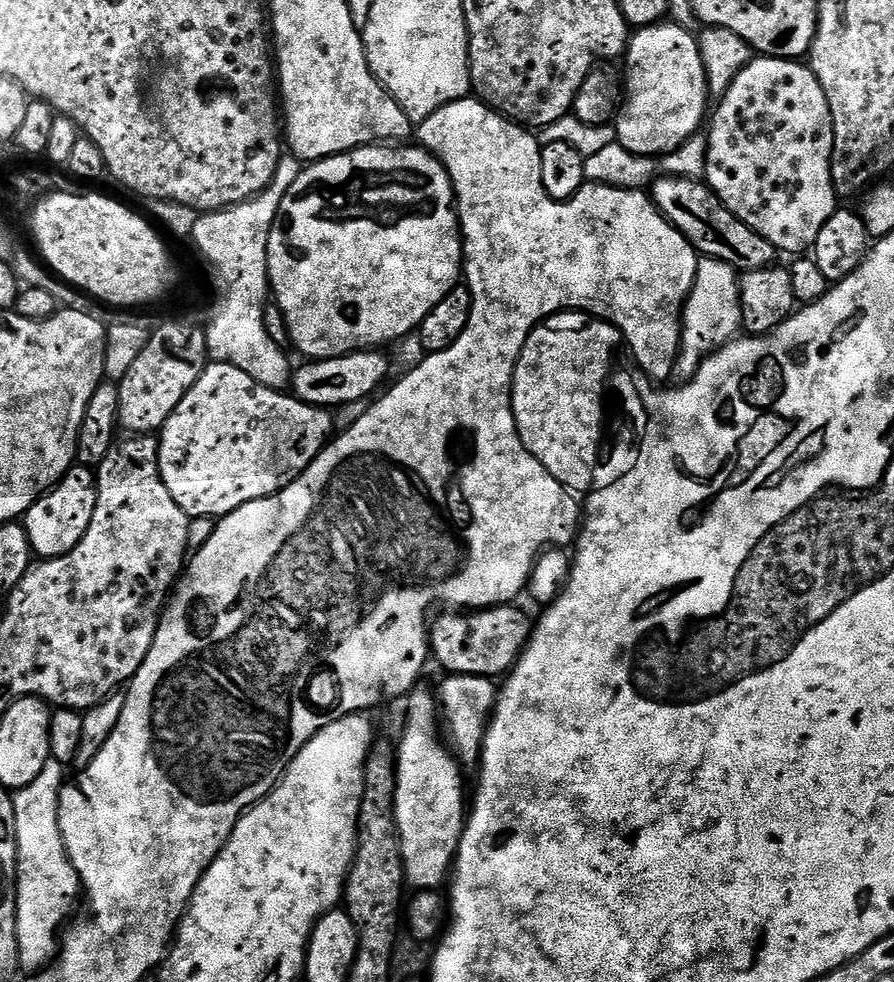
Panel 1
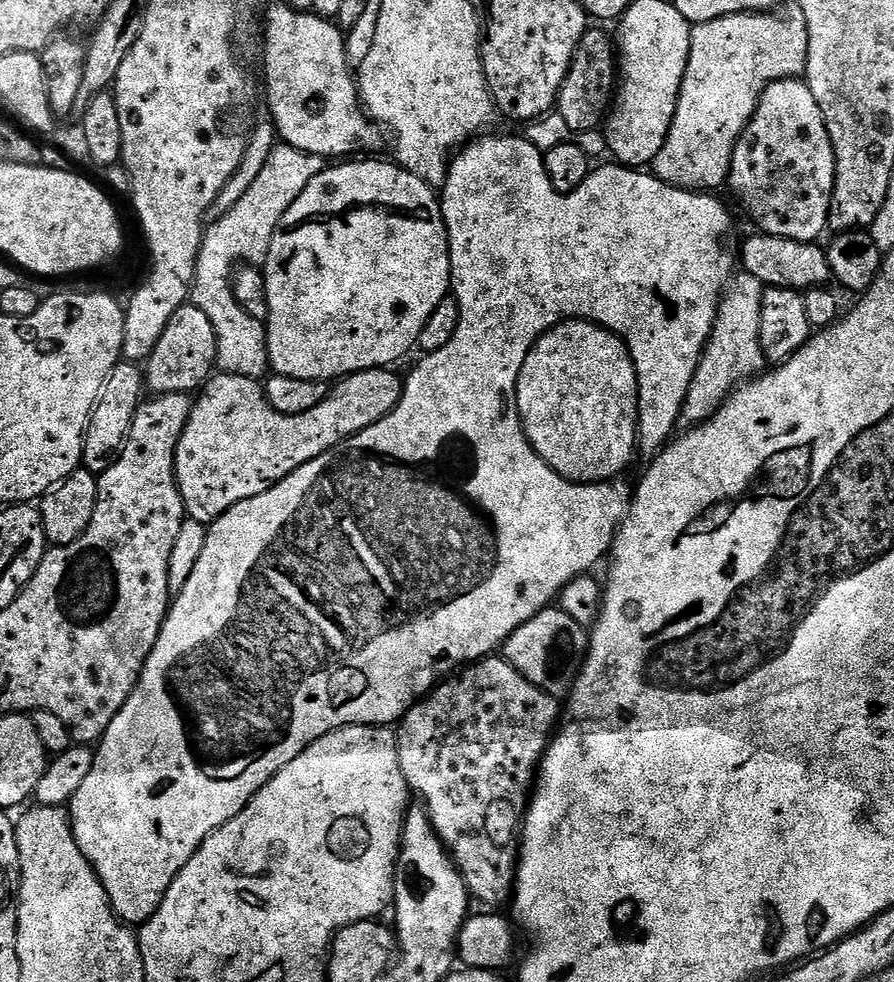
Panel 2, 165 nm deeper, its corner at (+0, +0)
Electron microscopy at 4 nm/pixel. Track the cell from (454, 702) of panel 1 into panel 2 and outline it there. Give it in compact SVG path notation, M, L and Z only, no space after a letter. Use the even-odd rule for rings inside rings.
M500 654L486 656L483 660L469 663L449 676L452 677L445 684L444 681L437 683L436 687L427 696L409 708L408 712L399 721L396 738L398 760L409 789L413 793L420 792L421 798L424 799L421 800L423 807L428 809L428 817L431 818L432 825L439 833L440 841L452 853L452 861L455 862L456 869L459 870L466 882L469 897L473 901L481 900L484 904L507 905L513 895L516 883L518 837L522 832L524 814L528 811L530 793L538 779L538 769L540 761L544 758L544 751L548 749L548 745L561 723L562 704L557 697L551 696L549 692L543 692L538 686L534 686L534 682L522 678L522 674L518 674L518 670L514 670L514 666L510 666L510 662Z

